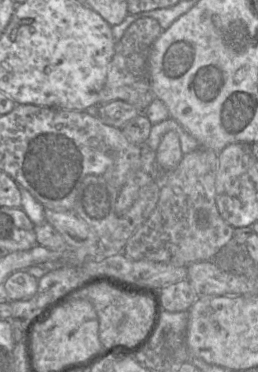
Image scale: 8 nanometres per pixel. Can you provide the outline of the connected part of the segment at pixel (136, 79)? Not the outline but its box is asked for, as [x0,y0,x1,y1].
[99,17,161,112]

